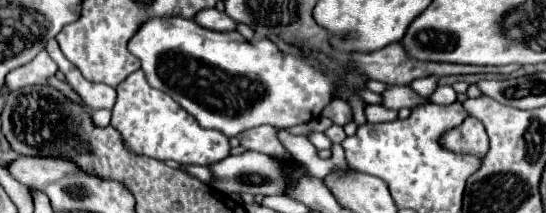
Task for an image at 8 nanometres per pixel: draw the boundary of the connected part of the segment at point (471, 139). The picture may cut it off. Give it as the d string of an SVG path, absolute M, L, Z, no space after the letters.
M468 116L458 128L448 130L440 139L443 147L458 154L472 154L472 156L486 156L488 152L488 134L480 120Z

